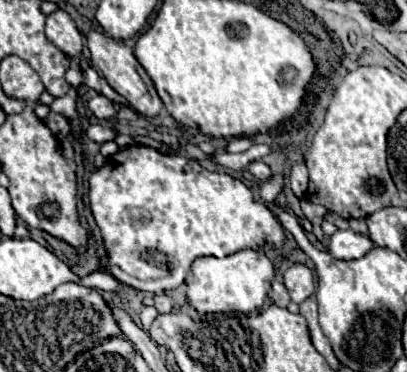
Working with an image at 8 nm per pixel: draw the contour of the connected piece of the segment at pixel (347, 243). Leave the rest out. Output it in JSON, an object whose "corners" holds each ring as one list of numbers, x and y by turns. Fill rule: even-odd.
{"corners":[[337,230,329,238,329,252,339,260,355,260,365,256,373,248,373,242,365,234,353,230]]}

